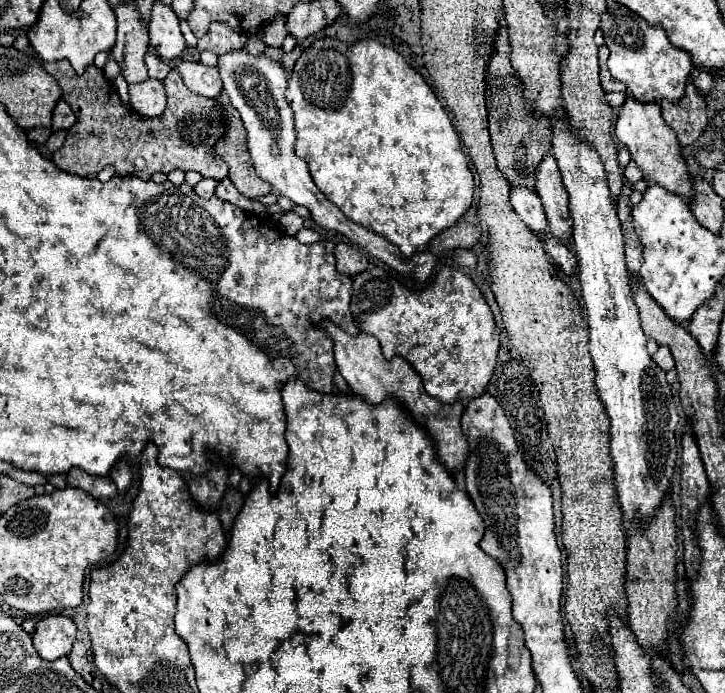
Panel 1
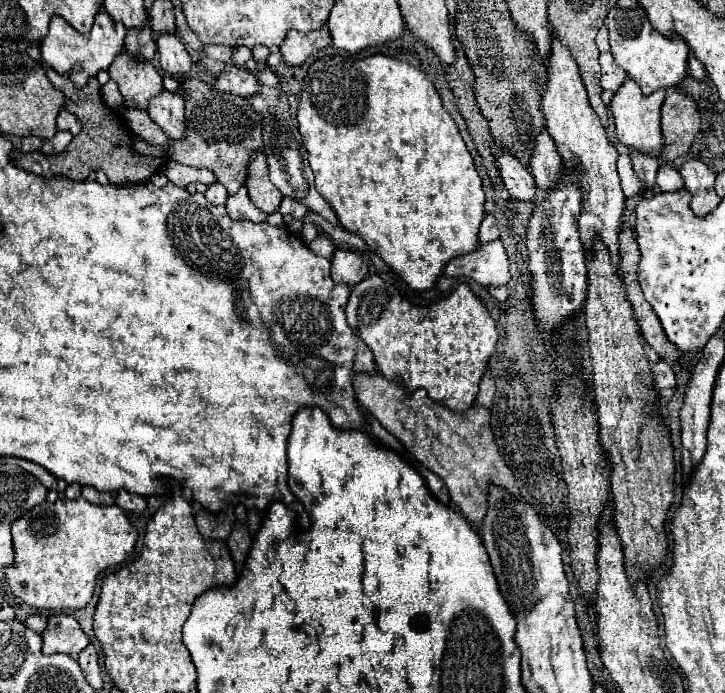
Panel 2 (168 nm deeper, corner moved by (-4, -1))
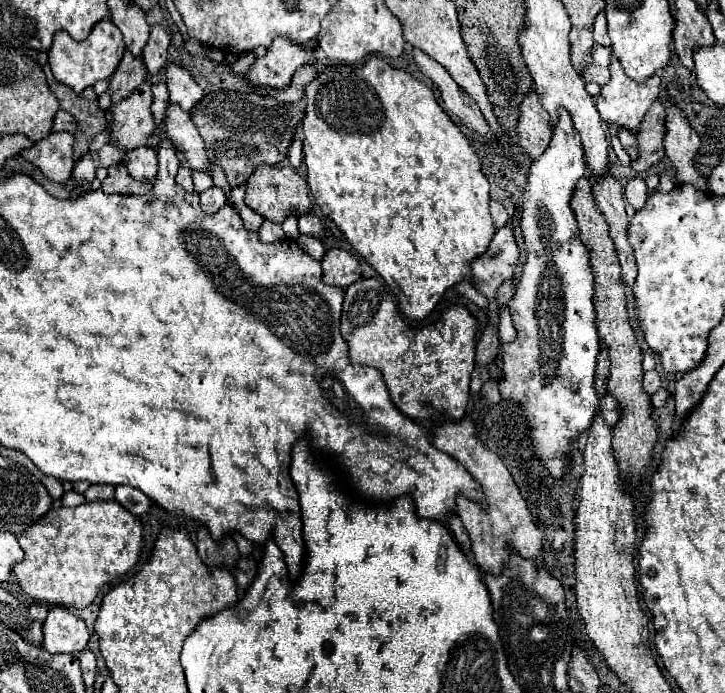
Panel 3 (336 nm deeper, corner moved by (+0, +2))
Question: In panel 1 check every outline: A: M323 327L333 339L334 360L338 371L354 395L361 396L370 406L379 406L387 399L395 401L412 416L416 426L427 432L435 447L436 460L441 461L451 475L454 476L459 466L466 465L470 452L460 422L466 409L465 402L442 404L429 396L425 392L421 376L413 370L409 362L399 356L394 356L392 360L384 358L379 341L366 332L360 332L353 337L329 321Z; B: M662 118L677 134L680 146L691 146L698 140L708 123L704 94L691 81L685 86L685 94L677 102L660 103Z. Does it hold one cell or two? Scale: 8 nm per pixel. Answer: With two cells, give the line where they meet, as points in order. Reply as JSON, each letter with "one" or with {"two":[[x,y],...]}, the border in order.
{"A":"one","B":"one"}

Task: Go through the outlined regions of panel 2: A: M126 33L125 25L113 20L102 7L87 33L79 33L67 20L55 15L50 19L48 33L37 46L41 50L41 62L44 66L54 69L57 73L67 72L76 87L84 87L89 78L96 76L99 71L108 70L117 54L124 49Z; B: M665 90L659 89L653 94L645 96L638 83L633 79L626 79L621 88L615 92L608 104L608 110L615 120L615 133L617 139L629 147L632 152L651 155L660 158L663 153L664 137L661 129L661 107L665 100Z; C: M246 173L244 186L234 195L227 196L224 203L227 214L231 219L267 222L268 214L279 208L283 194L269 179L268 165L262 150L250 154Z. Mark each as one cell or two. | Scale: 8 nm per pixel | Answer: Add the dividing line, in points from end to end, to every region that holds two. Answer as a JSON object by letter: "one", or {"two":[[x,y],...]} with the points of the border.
{"A":"one","B":"one","C":{"two":[[244,185],[248,198],[267,214]]}}

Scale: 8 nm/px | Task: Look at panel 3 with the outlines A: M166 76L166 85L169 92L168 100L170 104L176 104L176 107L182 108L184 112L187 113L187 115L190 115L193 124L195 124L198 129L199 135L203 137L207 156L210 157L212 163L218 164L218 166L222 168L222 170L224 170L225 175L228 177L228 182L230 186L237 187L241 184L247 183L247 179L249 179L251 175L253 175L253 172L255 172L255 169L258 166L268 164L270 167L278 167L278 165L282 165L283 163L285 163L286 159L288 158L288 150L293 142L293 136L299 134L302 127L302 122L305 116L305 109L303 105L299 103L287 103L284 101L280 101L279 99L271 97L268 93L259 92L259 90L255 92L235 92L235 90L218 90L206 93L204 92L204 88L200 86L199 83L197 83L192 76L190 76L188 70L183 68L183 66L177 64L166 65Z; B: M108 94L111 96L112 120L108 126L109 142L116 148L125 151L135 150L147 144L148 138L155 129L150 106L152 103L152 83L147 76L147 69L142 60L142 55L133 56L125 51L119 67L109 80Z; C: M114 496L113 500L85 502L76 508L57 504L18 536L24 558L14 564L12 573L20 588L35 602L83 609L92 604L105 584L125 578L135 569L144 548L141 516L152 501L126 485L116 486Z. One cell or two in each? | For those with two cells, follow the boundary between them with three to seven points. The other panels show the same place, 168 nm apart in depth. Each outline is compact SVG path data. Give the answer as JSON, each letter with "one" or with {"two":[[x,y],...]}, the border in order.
{"A":{"two":[[206,93],[197,104],[189,114]]},"B":{"two":[[147,76],[126,97],[113,106]]},"C":{"two":[[113,499],[127,510],[140,518]]}}

